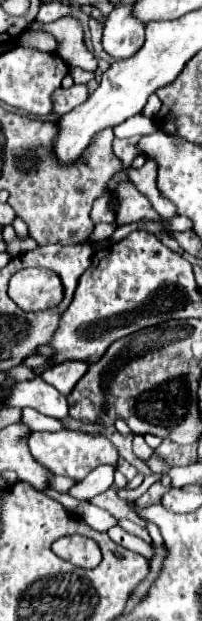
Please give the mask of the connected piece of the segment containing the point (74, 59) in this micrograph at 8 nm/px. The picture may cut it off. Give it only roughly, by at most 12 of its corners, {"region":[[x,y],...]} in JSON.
{"region":[[77,19],[33,23],[55,35],[59,55],[69,67],[97,69],[97,59],[83,43]]}

